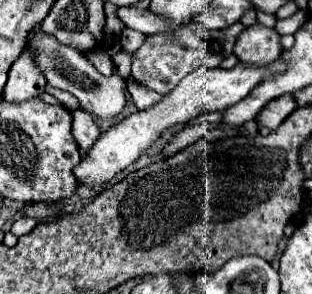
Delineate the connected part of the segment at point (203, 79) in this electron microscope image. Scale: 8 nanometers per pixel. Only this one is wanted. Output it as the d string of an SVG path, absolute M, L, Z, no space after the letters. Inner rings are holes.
M276 59L266 67L256 67L256 65L246 65L246 63L238 63L232 69L198 67L194 73L188 73L180 81L180 85L172 93L168 93L158 105L122 119L120 123L110 127L104 135L100 135L96 145L86 153L86 159L82 159L74 167L76 179L80 179L84 185L98 185L98 183L110 181L118 171L134 163L140 157L140 153L146 151L166 127L182 125L188 119L194 119L208 111L224 111L226 107L236 105L238 101L246 99L250 91L256 85L260 85L264 79L284 73L284 69L286 69L286 63L282 59Z

